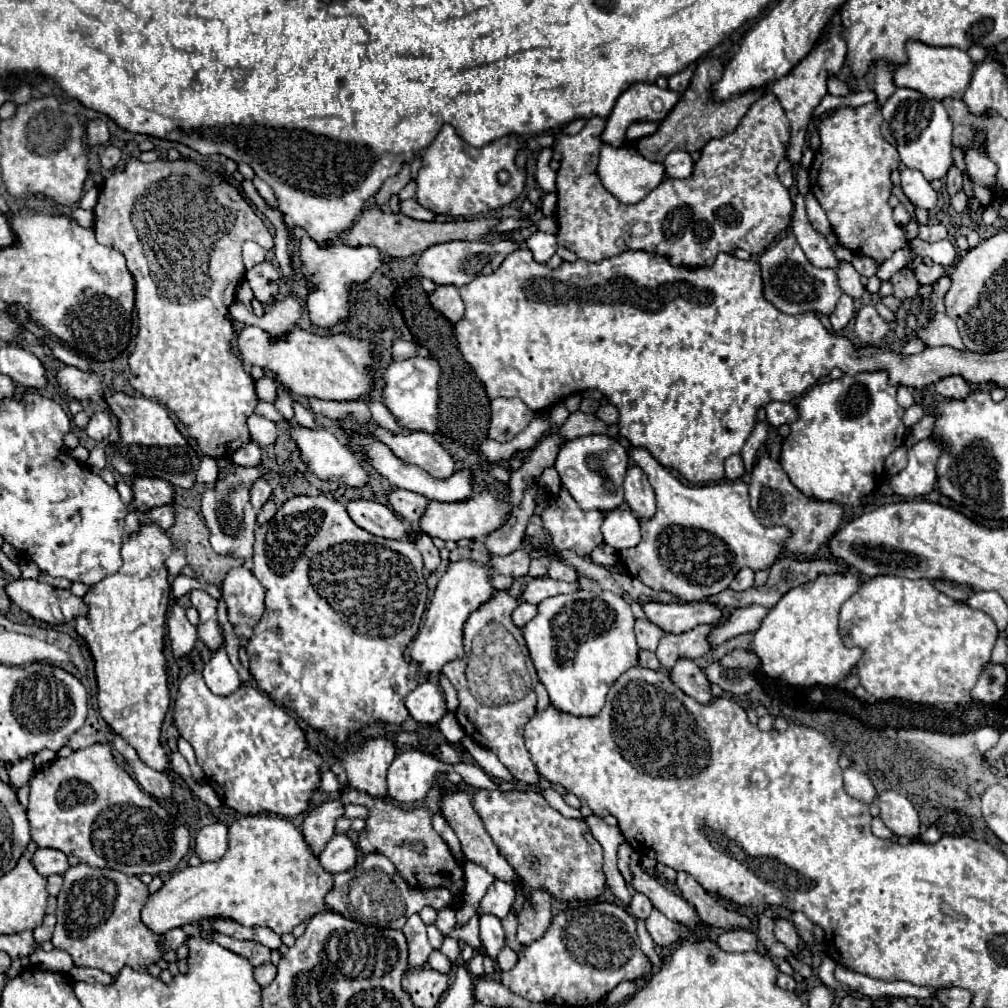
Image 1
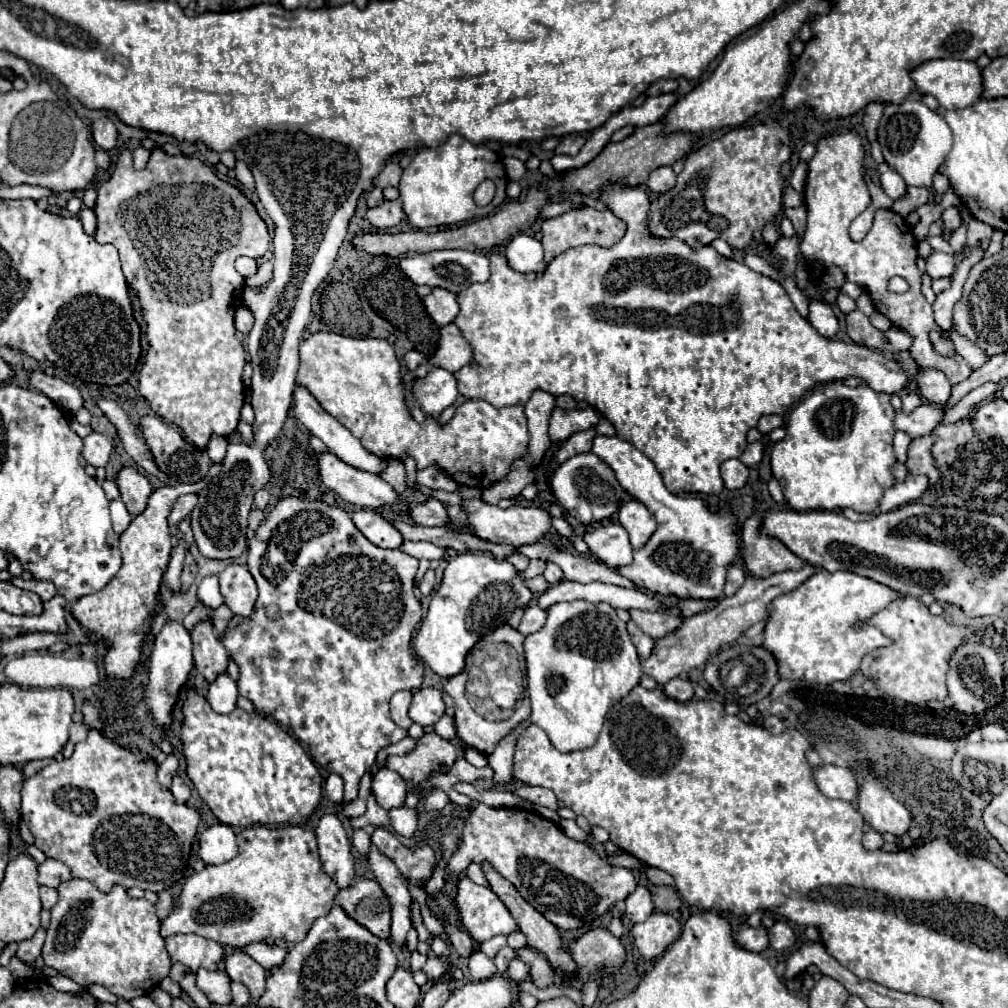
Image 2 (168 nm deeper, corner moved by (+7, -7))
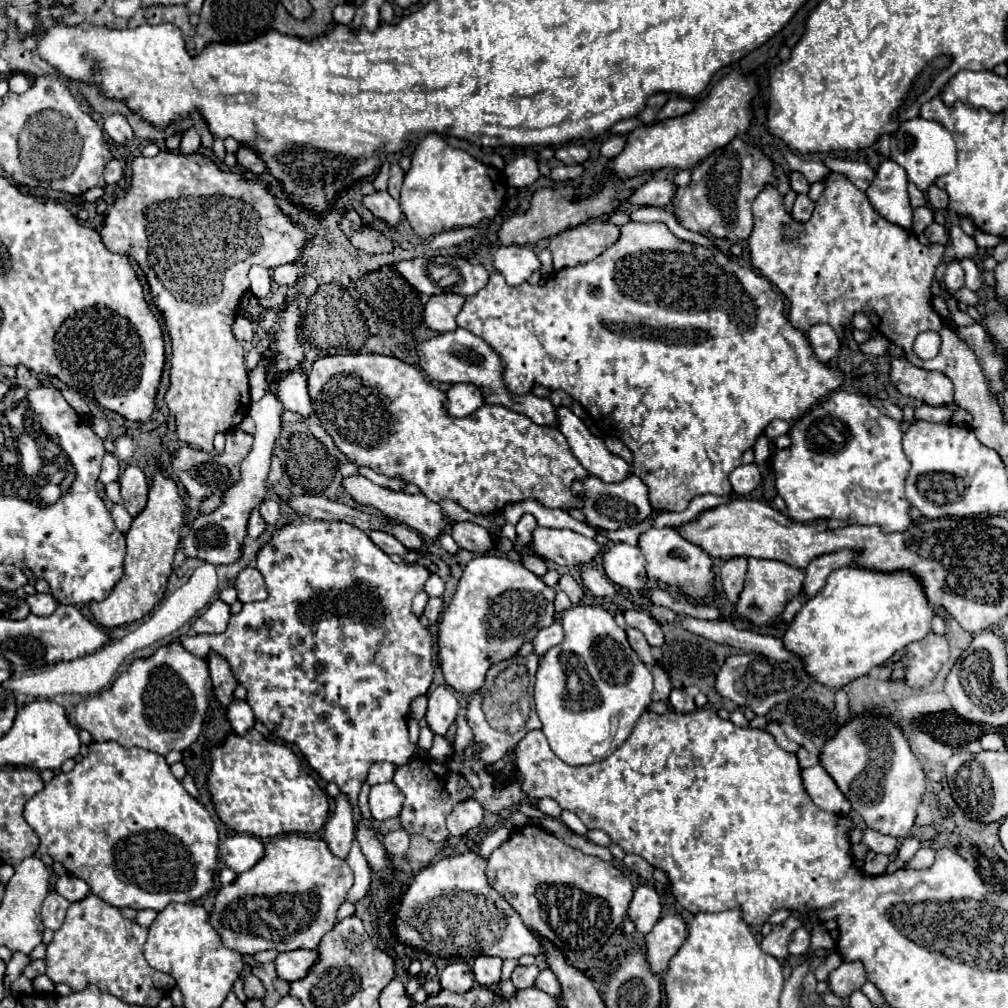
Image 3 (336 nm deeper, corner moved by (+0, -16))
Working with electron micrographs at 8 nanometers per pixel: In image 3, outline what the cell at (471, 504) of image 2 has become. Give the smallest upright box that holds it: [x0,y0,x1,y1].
[533,526,601,568]

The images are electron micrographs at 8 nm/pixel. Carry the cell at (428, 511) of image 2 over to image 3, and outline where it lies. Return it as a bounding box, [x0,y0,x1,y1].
[451,522,495,556]

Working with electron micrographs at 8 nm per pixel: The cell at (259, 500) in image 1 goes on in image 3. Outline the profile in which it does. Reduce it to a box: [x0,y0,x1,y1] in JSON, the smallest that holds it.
[259,500,279,526]

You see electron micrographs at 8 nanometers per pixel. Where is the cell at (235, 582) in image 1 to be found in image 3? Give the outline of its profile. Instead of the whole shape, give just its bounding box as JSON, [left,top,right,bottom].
[237,568,267,604]

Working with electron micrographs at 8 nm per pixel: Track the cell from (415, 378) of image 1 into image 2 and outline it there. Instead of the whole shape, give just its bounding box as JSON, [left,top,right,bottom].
[412,367,458,417]

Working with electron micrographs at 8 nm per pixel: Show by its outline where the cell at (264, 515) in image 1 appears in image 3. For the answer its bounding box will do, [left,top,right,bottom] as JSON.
[247,508,267,538]

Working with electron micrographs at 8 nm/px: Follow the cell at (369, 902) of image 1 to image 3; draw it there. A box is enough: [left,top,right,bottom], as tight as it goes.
[473,956,501,986]

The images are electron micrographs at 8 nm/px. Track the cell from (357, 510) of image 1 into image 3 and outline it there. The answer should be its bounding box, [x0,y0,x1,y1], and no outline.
[369,530,409,556]

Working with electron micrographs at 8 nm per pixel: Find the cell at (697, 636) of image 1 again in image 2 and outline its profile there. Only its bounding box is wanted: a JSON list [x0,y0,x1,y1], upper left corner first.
[642,565,816,685]

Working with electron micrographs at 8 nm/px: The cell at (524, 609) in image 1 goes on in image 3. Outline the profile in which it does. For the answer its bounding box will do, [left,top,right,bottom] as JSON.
[533,620,565,658]

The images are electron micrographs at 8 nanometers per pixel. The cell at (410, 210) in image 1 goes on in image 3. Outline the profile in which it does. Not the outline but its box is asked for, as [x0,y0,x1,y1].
[363,190,401,226]

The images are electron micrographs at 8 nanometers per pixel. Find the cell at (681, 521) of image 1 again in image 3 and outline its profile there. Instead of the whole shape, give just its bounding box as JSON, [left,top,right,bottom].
[555,406,631,482]

